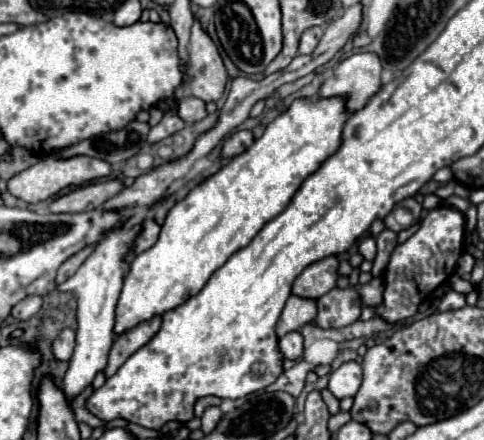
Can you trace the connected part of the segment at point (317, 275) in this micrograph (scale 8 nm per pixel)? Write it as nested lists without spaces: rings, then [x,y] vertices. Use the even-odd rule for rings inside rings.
[[[330,255],[308,265],[296,277],[292,285],[292,293],[298,297],[318,299],[322,297],[322,293],[328,293],[332,287],[336,287],[336,279],[338,279],[338,259]]]

